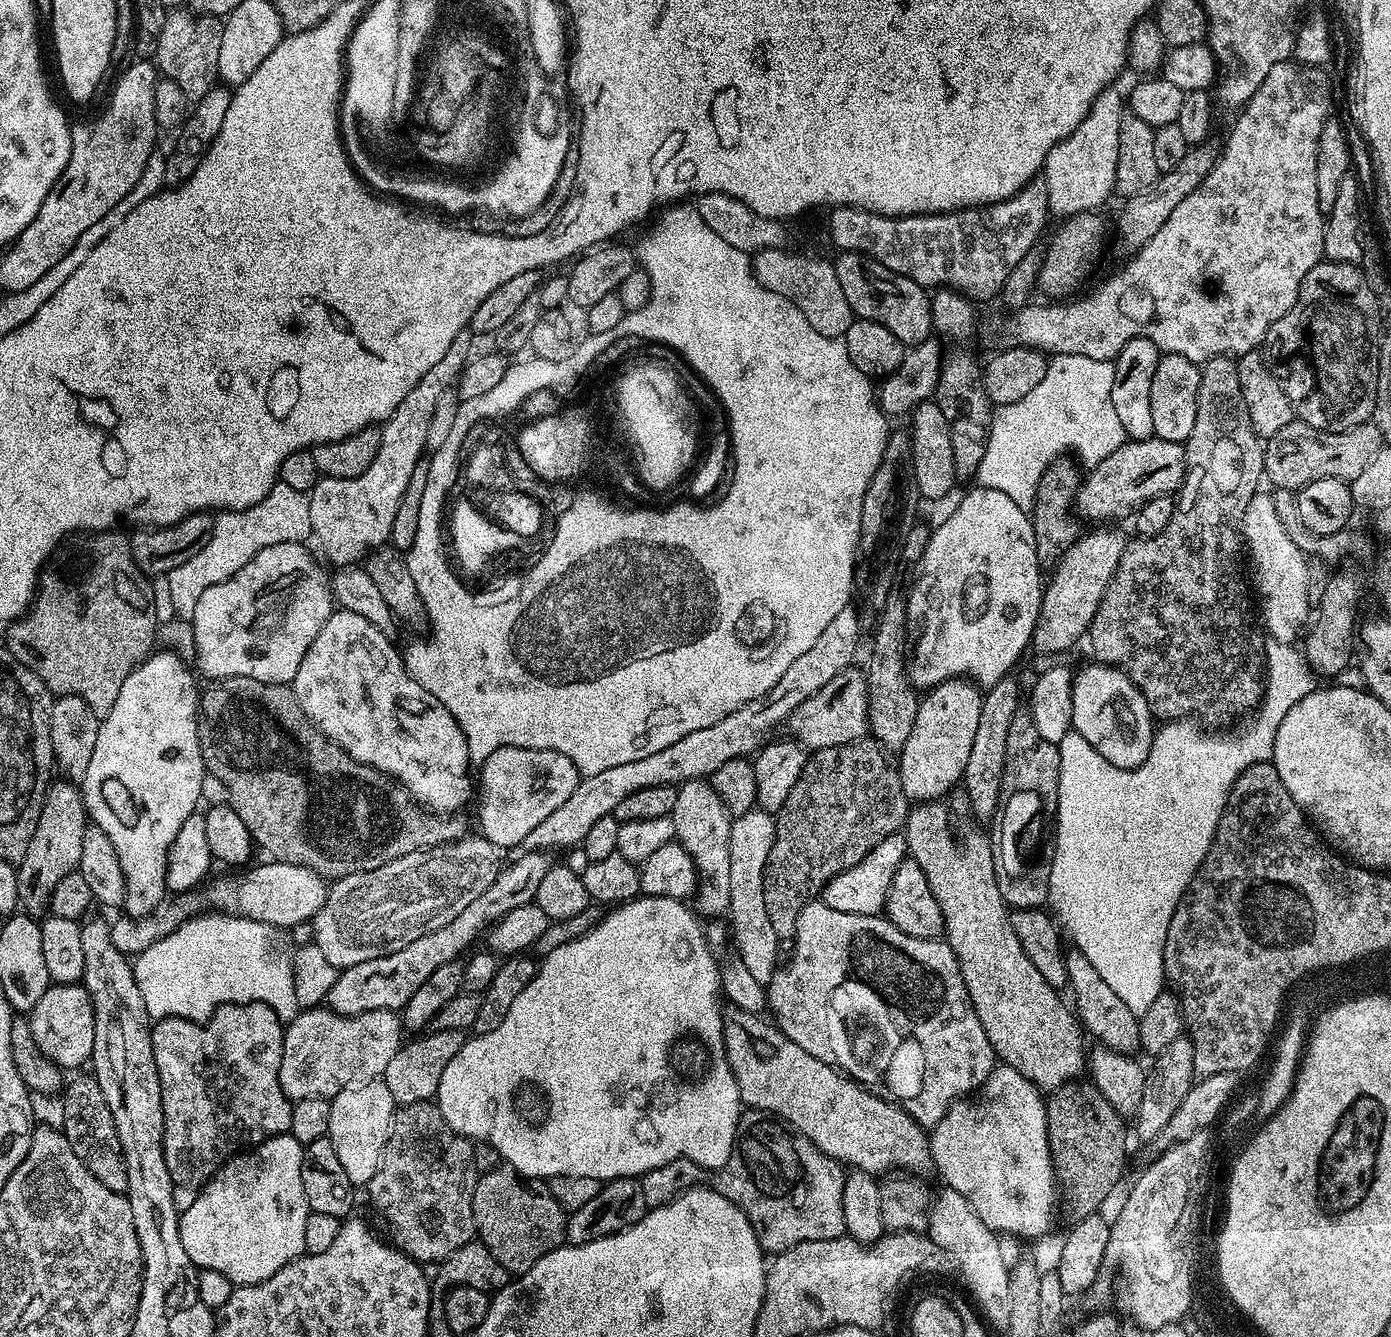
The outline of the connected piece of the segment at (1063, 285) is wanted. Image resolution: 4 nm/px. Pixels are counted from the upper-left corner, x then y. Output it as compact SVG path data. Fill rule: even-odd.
M1099 211L1079 212L1077 216L1065 219L1064 224L1052 236L1052 245L1045 252L1042 252L1042 263L1040 272L1036 276L1036 283L1039 291L1044 291L1048 298L1068 298L1073 295L1072 291L1087 278L1092 272L1092 267L1100 260L1100 255L1104 252L1104 239L1110 236L1110 228L1104 225L1104 220L1100 217Z

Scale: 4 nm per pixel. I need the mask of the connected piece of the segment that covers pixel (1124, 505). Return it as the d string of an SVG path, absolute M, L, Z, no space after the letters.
M1156 437L1126 440L1113 454L1108 454L1102 462L1093 465L1089 469L1090 474L1083 477L1077 488L1075 511L1083 519L1092 518L1096 520L1094 522L1100 522L1108 516L1122 516L1126 510L1138 510L1154 497L1177 491L1185 476L1184 449L1181 444Z

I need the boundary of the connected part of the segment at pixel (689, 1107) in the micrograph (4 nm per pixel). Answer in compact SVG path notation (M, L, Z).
M641 895L639 899L630 900L626 904L619 905L619 907L613 907L609 912L612 913L609 916L607 913L600 923L593 926L587 934L577 935L576 941L568 940L565 944L558 945L556 952L549 954L548 960L543 961L541 959L539 961L538 975L532 979L532 983L526 986L526 990L522 994L518 994L518 998L514 998L514 1006L510 1006L510 1011L506 1014L506 1018L502 1018L502 1022L497 1028L481 1036L473 1035L471 1038L465 1039L464 1045L458 1050L458 1054L454 1054L454 1058L450 1058L450 1066L446 1066L446 1070L442 1070L442 1082L438 1082L434 1103L439 1108L442 1118L458 1135L467 1136L473 1142L483 1142L485 1145L493 1147L500 1155L501 1161L507 1167L514 1169L515 1172L519 1172L521 1177L524 1178L533 1178L532 1176L551 1178L562 1174L578 1174L579 1176L594 1176L597 1178L615 1178L617 1176L639 1178L644 1175L647 1169L666 1166L668 1160L690 1160L698 1162L698 1164L700 1160L702 1167L718 1170L723 1167L724 1161L728 1160L732 1153L734 1130L740 1124L742 1105L738 1094L738 1082L732 1079L730 1062L726 1058L726 1046L724 1045L725 1009L723 1007L720 1008L719 1002L716 1001L720 964L718 959L716 960L715 954L712 953L711 946L708 945L708 936L704 933L703 926L700 925L703 924L701 917L697 916L687 903L678 902L674 898L645 895Z

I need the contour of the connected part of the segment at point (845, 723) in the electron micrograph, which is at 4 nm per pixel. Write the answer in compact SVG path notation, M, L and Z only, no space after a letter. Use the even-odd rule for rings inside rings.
M856 666L842 670L842 674L834 674L818 694L806 698L798 710L794 710L786 721L791 735L799 740L805 748L815 750L842 746L852 740L863 740L869 735L868 730L868 678Z

